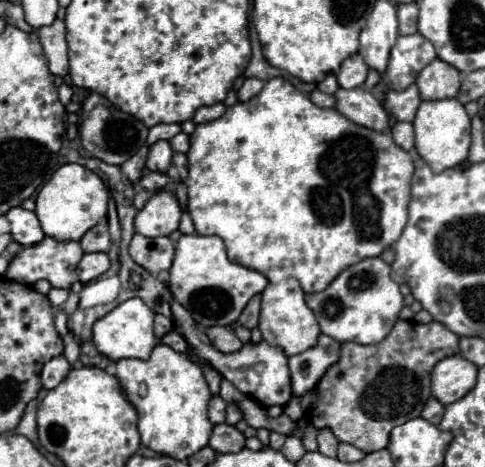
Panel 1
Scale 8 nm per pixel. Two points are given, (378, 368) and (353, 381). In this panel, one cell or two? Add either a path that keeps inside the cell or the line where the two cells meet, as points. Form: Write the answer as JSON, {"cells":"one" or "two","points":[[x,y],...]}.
{"cells":"one","points":[[367,381]]}

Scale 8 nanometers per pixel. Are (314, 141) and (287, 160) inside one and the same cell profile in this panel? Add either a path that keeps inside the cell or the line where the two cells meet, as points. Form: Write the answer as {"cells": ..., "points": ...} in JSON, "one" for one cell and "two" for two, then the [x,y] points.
{"cells":"one","points":[[300,149]]}

